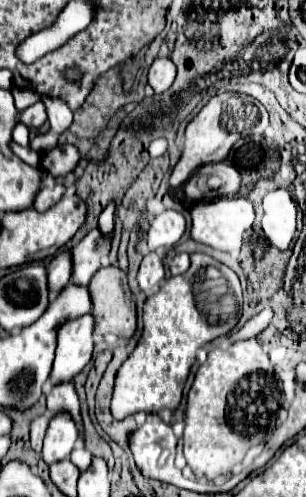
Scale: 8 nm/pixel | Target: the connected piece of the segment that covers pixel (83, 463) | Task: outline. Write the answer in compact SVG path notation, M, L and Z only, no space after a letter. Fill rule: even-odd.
M79 447L77 451L71 453L71 461L73 461L75 465L79 465L81 471L85 471L85 467L89 467L91 459L93 459L93 455L91 455L87 449L83 449L83 447ZM75 453L77 453L77 455L75 455Z

